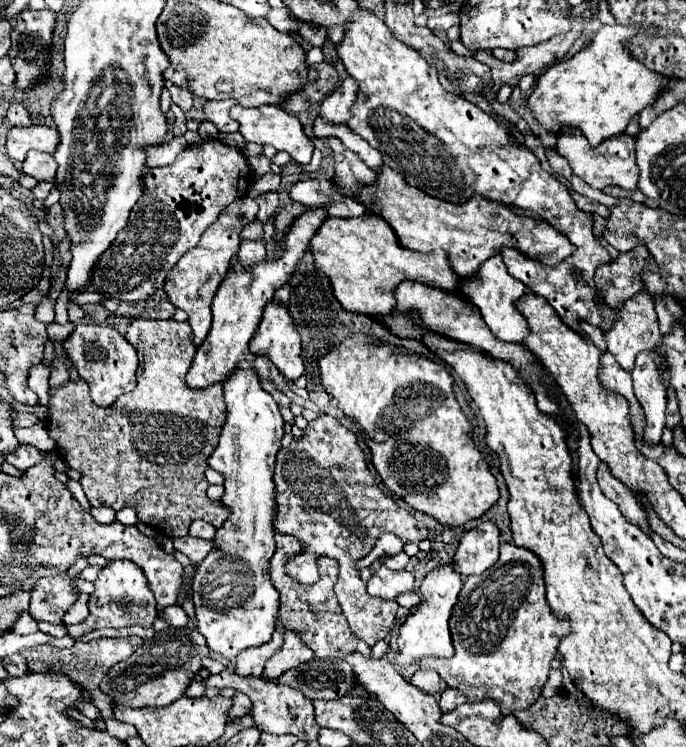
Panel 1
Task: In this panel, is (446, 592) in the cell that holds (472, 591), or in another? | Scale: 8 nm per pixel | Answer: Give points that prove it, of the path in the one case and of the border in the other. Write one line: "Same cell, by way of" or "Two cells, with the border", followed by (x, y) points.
Two cells, with the border (417, 663), (419, 658), (425, 656), (453, 657), (454, 646), (449, 620), (451, 619), (453, 608), (459, 599), (465, 578)

